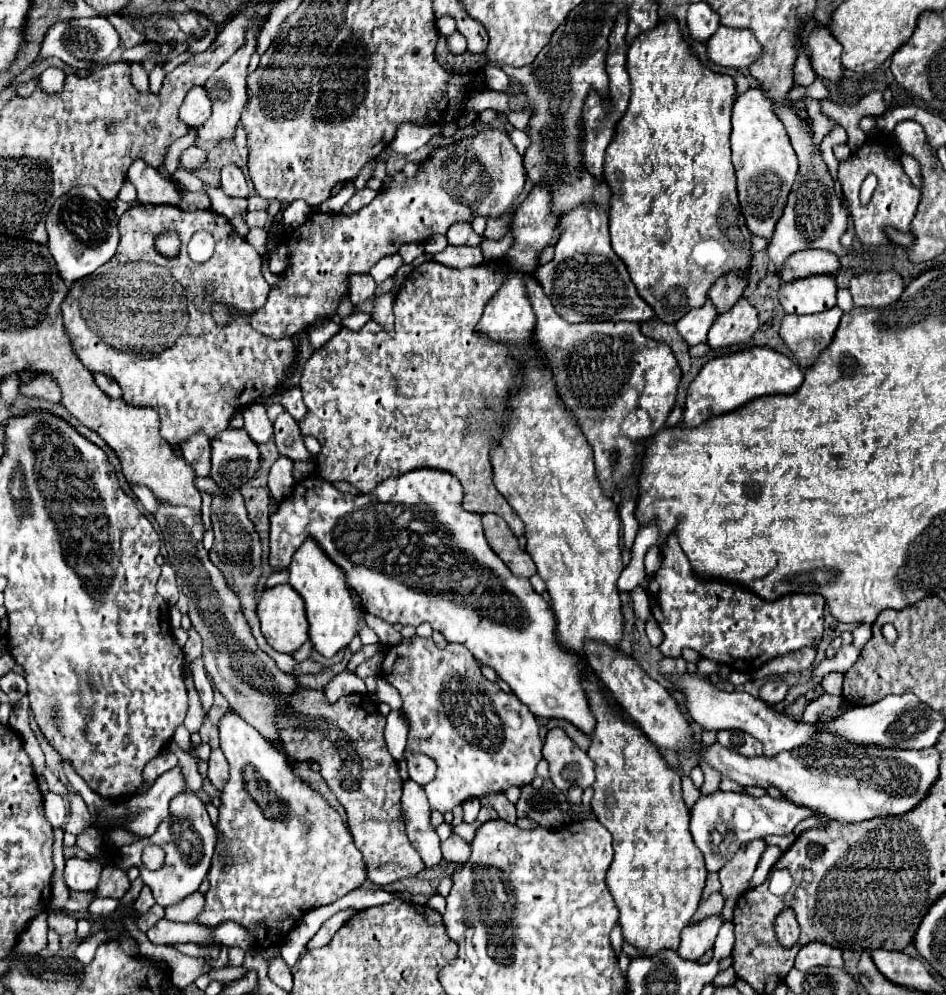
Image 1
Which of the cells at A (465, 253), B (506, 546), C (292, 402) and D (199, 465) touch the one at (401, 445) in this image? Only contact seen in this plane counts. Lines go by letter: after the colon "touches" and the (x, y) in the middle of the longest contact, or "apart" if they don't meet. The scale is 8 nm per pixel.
A: touches (455, 267)
B: touches (504, 521)
C: touches (304, 403)
D: apart

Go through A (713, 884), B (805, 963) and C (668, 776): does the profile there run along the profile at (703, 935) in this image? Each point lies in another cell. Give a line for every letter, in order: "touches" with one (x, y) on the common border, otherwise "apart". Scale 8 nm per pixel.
A: apart
B: apart
C: touches (679, 937)

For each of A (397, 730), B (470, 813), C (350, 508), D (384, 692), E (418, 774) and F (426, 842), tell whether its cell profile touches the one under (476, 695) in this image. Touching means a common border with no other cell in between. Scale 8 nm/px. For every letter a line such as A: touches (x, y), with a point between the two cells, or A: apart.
A: touches (408, 727)
B: touches (470, 798)
C: touches (468, 649)
D: touches (394, 687)
E: touches (430, 757)
F: touches (427, 799)

